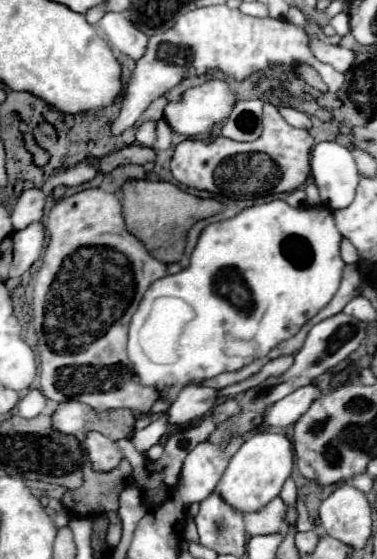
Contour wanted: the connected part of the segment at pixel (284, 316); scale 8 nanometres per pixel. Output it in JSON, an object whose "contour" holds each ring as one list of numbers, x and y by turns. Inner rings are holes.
{"contour":[[282,199,246,207,232,219,210,223,198,239,198,245,190,257,190,267,176,275,166,275,154,281,130,321,128,357,134,363,140,383,158,387,164,399,172,403,186,385,216,377,224,371,238,371,250,361,268,355,278,343,294,337,304,323,308,323,322,307,330,303,340,287,344,271,340,241,342,235,334,225,334,211,330,211,330,207,290,207],[164,295,184,299,194,309,194,319,188,321,188,333,168,333,164,335,166,343,144,345,144,339,140,337,144,319,150,315,152,301],[230,333,238,333,238,355,230,355,234,353,230,351,234,349]]}

